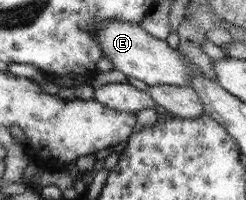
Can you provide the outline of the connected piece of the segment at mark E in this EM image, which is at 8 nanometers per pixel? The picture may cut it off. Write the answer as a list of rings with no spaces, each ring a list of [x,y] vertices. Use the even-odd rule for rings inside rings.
[[[123,20],[102,21],[95,26],[93,34],[102,49],[102,55],[114,65],[114,70],[120,70],[127,77],[132,76],[150,86],[188,86],[191,83],[193,72],[182,61],[180,52],[171,48],[166,41],[148,34],[139,24]]]

